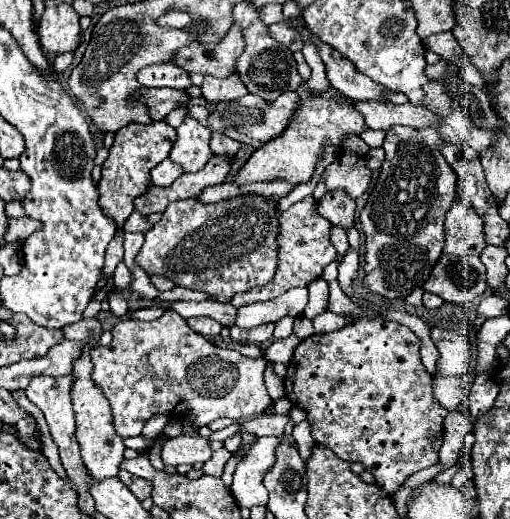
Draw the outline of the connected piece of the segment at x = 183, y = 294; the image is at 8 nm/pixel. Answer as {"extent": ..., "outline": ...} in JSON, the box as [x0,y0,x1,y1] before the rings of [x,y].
{"extent":[158,288,214,302],"outline":[[[172,288],[168,292],[162,292],[158,296],[160,300],[166,300],[166,302],[172,302],[172,300],[194,300],[194,302],[202,302],[202,300],[208,300],[208,302],[214,302],[212,296],[206,296],[206,292],[198,292],[198,290],[188,290],[188,288]]]}

